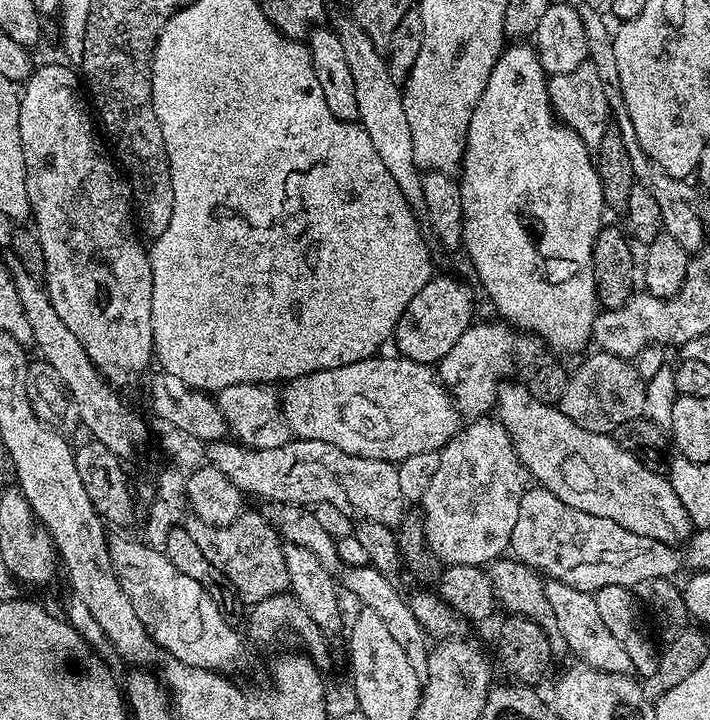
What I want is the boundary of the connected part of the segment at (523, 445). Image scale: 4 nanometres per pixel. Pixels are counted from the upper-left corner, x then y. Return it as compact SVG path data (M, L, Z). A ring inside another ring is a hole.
M502 382L496 387L494 412L516 447L523 471L529 472L539 487L550 490L574 510L610 518L634 534L673 546L687 541L694 525L667 475L659 476L655 467L618 446L611 435L590 433L575 425L559 407L538 402L527 383L512 383L516 382Z

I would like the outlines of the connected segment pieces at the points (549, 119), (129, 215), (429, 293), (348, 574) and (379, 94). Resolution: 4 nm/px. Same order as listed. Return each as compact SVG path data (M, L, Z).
M512 42L501 52L498 62L494 62L494 70L490 71L490 78L482 90L481 97L473 107L469 122L468 137L465 139L464 158L458 169L460 193L462 194L462 226L463 251L468 251L472 259L472 268L484 287L490 303L496 307L495 315L501 321L507 322L521 332L527 332L533 337L545 340L556 352L580 352L592 340L592 327L598 315L598 301L594 286L594 266L592 265L592 251L594 238L600 233L606 207L602 196L602 186L599 185L599 176L590 149L566 125L556 119L552 110L552 103L548 97L549 77L542 70L542 62L538 58L535 47L528 42Z
M64 62L44 64L41 68L39 65L23 85L18 130L22 142L26 190L32 207L31 219L36 220L34 231L42 242L42 254L46 254L48 300L58 313L58 318L66 322L70 334L82 342L86 354L90 354L90 362L94 362L104 379L113 388L125 390L139 382L140 372L147 373L148 363L154 360L150 322L152 271L149 249L136 233L137 221L134 219L129 181L121 175L111 159L108 161L104 157L96 141L96 132L92 129L92 120L94 124L93 113L82 95L81 77L75 67Z
M433 275L432 279L426 282L426 286L422 286L422 290L418 290L414 298L410 298L410 306L406 306L402 318L398 318L398 326L394 333L394 345L396 344L397 348L395 351L419 364L439 365L440 360L446 358L446 354L450 354L452 347L458 343L458 338L466 334L466 330L473 322L471 290L462 281L455 280L452 276Z
M269 503L267 508L266 519L268 523L276 529L277 533L287 543L306 546L310 550L310 554L314 554L314 558L318 558L318 562L322 562L322 566L328 572L338 574L339 587L345 593L348 591L350 595L357 596L364 603L361 605L367 611L378 614L378 618L382 618L382 623L386 625L386 630L390 630L390 635L393 636L394 642L398 642L398 646L402 646L402 654L406 654L407 661L414 668L414 674L422 678L426 674L430 637L418 622L418 618L414 618L414 612L410 610L405 595L401 595L399 590L392 585L393 581L389 577L382 575L377 568L372 567L367 562L362 566L344 565L336 549L336 541L333 540L330 534L326 534L326 530L322 530L322 526L318 523L318 518L314 518L314 514L307 507L298 504Z
M343 19L334 24L334 31L342 42L342 50L346 50L350 74L354 78L354 99L358 102L356 120L360 127L366 130L370 142L374 142L374 151L378 153L378 158L382 158L390 178L398 182L402 198L406 198L413 210L423 209L422 169L415 162L413 139L403 106L401 85L390 74L385 53L358 26L356 20Z

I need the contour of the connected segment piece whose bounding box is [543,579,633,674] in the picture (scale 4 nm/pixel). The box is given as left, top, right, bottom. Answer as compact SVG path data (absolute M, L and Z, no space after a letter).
M545 579L544 590L546 602L550 602L550 610L554 610L554 622L558 622L558 630L564 639L565 649L576 655L575 659L582 664L589 664L594 670L602 670L610 674L628 674L633 671L629 655L610 634L608 627L602 622L601 615L595 610L593 593L574 590L574 586L566 586L557 580Z

